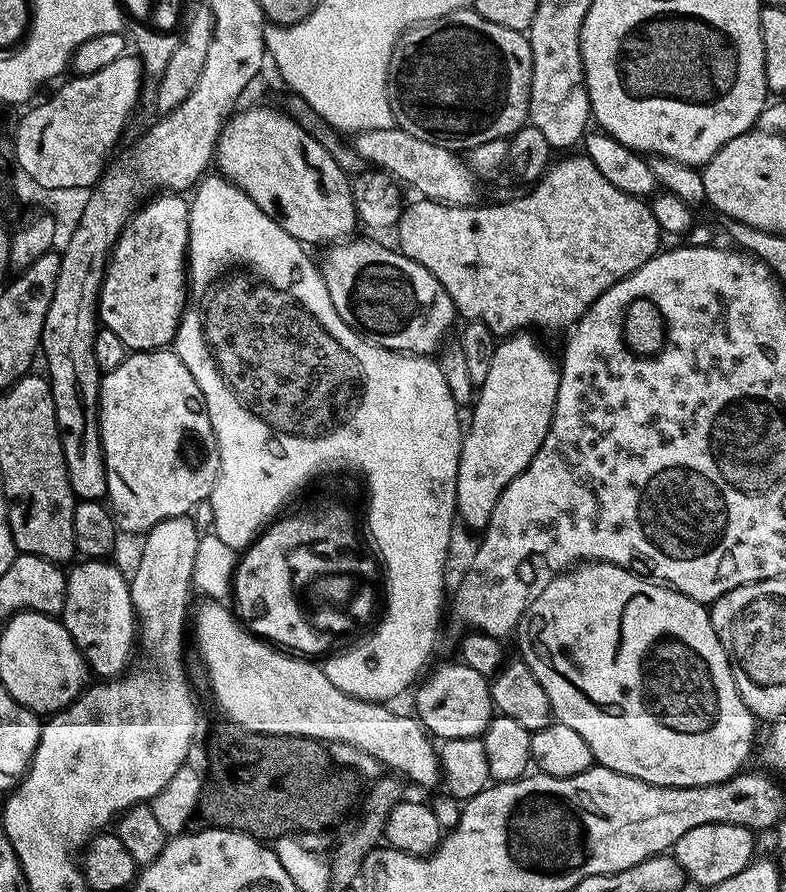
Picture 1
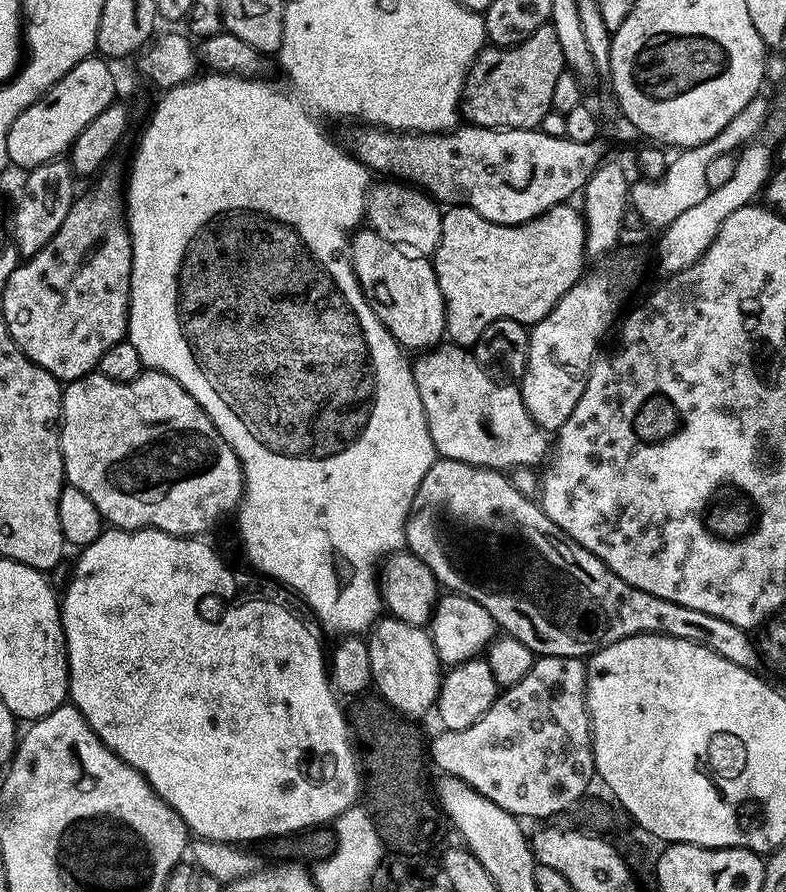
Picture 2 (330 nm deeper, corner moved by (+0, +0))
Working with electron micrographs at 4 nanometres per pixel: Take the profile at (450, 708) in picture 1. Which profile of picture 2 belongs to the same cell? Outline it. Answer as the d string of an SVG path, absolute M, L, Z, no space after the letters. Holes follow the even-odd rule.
M385 615L372 625L366 636L370 650L372 684L380 687L385 704L409 717L424 716L436 707L442 679L442 665L431 635L423 627Z

